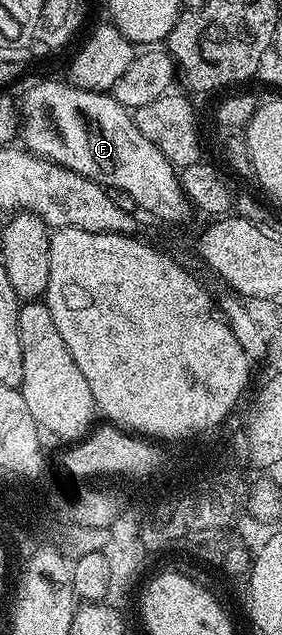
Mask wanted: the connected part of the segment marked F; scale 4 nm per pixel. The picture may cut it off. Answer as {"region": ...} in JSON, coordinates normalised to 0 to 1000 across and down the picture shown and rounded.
{"region":[[[160,126],[149,132],[131,132],[121,139],[103,139],[89,145],[89,153],[67,157],[67,220],[99,238],[117,239],[131,246],[156,246],[167,252],[184,252],[191,258],[245,265],[255,271],[277,271],[284,277],[309,277],[351,291],[383,296],[429,296],[450,306],[465,306],[475,323],[489,329],[496,326],[514,334],[532,334],[557,346],[589,346],[599,353],[628,353],[638,346],[656,346],[677,335],[677,323],[670,310],[656,307],[652,296],[642,294],[642,279],[631,266],[617,265],[610,255],[578,243],[578,236],[564,236],[564,230],[550,230],[550,224],[535,224],[535,217],[518,217],[493,205],[475,178],[461,172],[429,165],[411,154],[387,145],[326,145],[323,142],[294,142],[270,139],[252,129],[216,126]]]}

